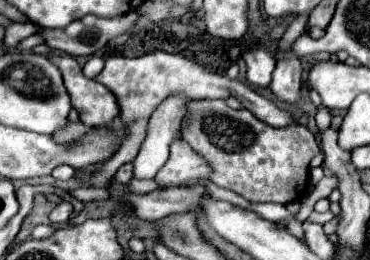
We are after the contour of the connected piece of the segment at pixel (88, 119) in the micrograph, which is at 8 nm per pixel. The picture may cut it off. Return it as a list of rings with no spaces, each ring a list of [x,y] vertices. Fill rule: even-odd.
[[[50,55],[48,59],[60,69],[72,107],[80,115],[80,123],[86,123],[86,127],[106,125],[120,113],[112,91],[98,81],[86,79],[82,75],[82,67],[76,63],[74,57]]]

